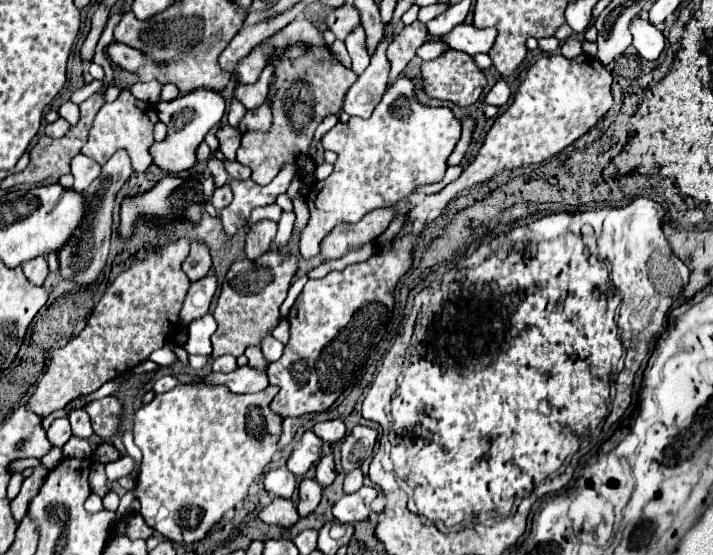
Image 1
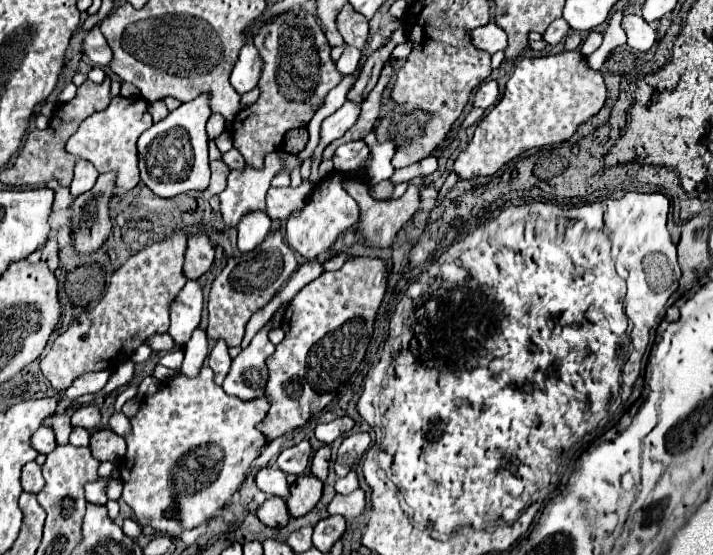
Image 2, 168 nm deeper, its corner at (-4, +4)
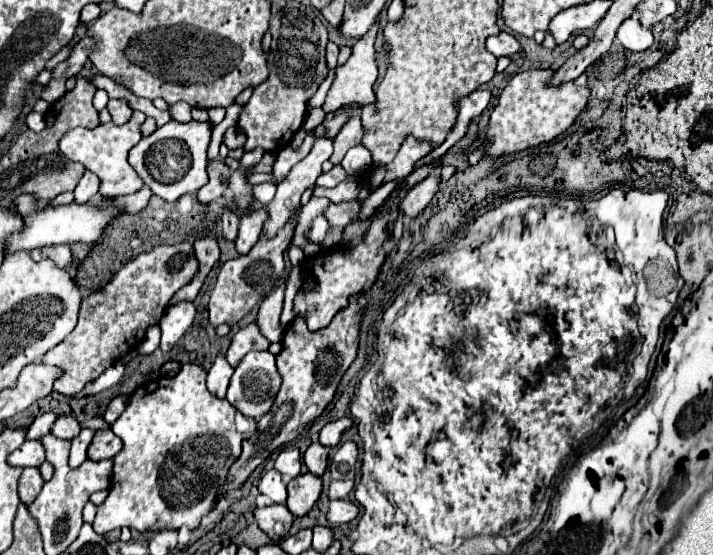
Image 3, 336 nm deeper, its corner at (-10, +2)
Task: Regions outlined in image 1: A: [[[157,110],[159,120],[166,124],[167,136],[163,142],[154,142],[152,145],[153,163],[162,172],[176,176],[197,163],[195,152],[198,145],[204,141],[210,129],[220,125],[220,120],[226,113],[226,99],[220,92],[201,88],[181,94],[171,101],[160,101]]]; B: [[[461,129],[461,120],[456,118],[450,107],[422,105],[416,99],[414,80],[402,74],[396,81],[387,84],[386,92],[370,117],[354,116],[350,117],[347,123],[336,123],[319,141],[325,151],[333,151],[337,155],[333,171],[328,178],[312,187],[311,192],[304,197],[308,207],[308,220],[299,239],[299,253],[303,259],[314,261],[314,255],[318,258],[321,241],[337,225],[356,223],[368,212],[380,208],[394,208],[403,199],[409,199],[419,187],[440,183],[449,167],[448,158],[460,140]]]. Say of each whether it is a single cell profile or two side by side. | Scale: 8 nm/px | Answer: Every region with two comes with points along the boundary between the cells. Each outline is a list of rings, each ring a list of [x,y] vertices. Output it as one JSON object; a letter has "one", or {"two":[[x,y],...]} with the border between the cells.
{"A":"one","B":"one"}

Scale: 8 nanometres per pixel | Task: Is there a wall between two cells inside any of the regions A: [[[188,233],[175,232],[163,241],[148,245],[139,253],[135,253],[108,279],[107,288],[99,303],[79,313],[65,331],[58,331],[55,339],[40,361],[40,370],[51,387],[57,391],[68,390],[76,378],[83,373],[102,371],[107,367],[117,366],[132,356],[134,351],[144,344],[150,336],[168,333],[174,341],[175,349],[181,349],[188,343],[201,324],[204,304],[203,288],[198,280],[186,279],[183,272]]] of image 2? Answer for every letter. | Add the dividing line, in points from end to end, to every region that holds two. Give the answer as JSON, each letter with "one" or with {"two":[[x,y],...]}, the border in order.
{"A":{"two":[[189,280],[183,285],[168,306],[169,324],[166,329],[167,332]]}}

